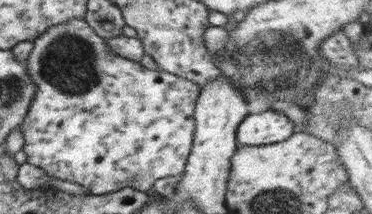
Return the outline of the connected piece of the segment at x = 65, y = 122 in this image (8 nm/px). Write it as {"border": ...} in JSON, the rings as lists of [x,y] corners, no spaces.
{"border":[[[70,18],[51,26],[32,42],[35,47],[26,64],[37,92],[20,124],[28,164],[52,178],[77,182],[91,195],[125,187],[146,192],[157,179],[183,174],[193,144],[194,110],[200,96],[194,82],[165,71],[147,70],[115,54],[85,19]]]}

